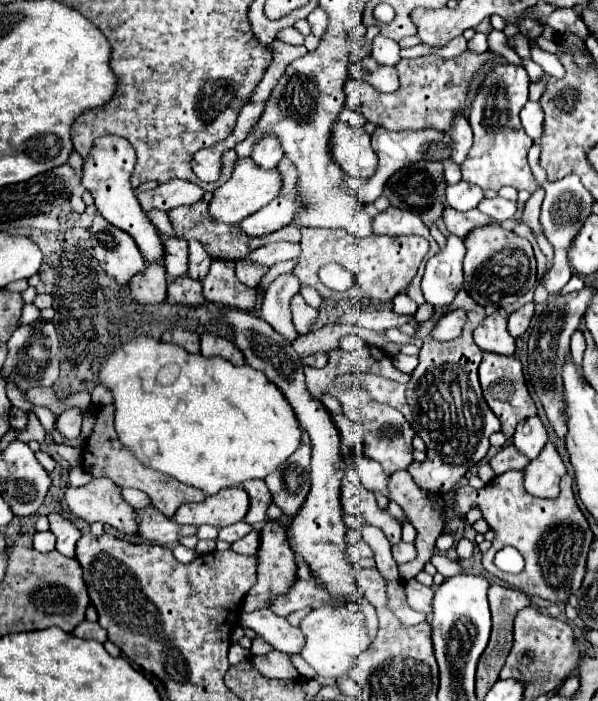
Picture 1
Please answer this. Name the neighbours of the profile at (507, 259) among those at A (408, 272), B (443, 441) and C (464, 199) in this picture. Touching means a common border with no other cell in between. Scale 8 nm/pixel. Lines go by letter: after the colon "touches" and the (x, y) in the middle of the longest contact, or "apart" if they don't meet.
A: apart
B: touches (472, 297)
C: apart

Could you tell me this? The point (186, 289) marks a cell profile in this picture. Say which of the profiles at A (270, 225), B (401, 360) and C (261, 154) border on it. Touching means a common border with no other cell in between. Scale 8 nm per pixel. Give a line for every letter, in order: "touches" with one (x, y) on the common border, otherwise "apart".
A: apart
B: apart
C: apart

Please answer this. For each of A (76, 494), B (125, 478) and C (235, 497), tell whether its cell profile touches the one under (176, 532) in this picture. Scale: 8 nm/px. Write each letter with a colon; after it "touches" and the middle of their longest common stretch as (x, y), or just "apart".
A: touches (135, 521)
B: touches (159, 511)
C: touches (183, 524)

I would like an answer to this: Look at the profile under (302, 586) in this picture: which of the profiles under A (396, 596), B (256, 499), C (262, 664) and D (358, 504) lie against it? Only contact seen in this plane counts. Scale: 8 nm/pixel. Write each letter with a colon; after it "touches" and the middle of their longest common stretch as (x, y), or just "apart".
A: apart
B: apart
C: apart
D: apart

